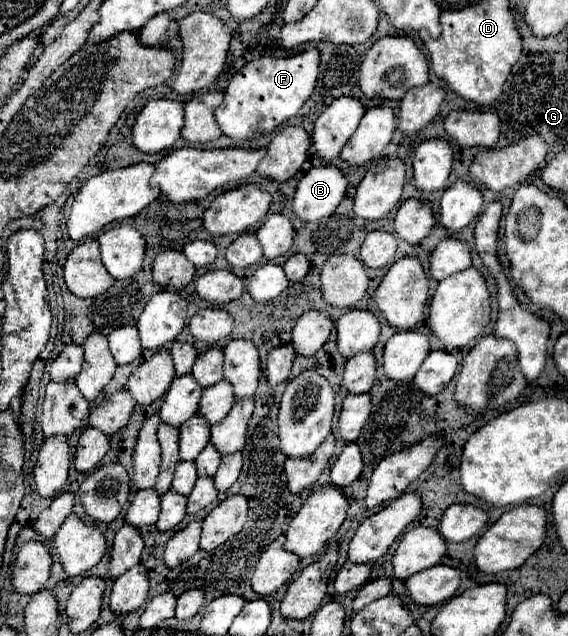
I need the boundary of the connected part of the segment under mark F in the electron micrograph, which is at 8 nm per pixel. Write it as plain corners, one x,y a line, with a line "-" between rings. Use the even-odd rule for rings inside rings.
307,48
291,58
263,56
245,64
229,82
221,106
215,110
215,120
223,136
235,144
251,142
261,134
273,132
279,124
291,120
307,102
319,74
319,50

